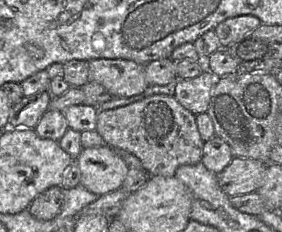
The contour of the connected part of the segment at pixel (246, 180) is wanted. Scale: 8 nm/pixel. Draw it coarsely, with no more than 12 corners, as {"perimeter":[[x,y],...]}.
{"perimeter":[[233,157],[217,174],[229,197],[257,191],[266,164]]}

